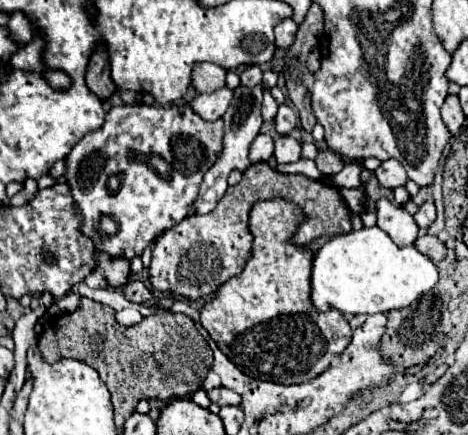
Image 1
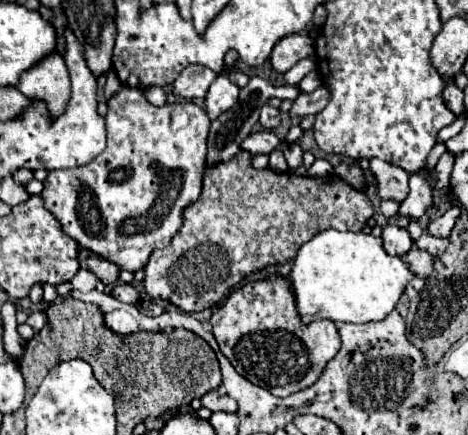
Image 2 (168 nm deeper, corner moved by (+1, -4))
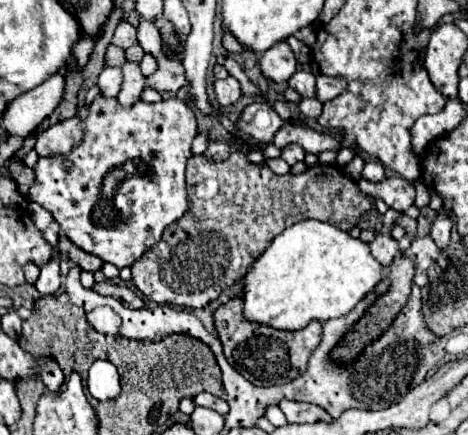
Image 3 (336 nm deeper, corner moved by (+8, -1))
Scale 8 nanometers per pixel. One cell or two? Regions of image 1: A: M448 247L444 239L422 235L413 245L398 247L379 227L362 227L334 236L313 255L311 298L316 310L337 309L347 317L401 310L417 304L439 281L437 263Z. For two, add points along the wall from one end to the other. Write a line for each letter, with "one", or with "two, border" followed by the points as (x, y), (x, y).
A: two, border (413, 245), (425, 254), (436, 264)

